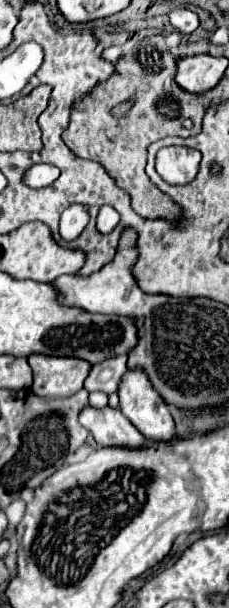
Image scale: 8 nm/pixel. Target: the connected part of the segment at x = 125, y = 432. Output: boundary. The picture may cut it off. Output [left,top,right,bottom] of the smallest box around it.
[79,406,147,450]

